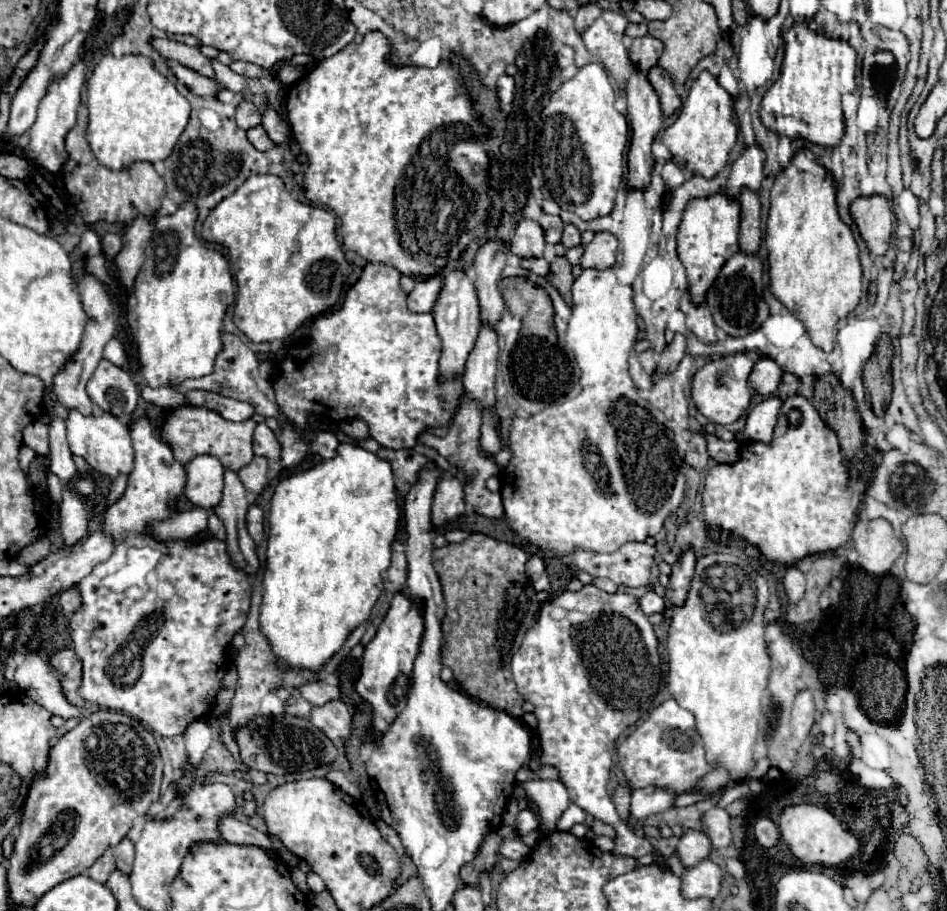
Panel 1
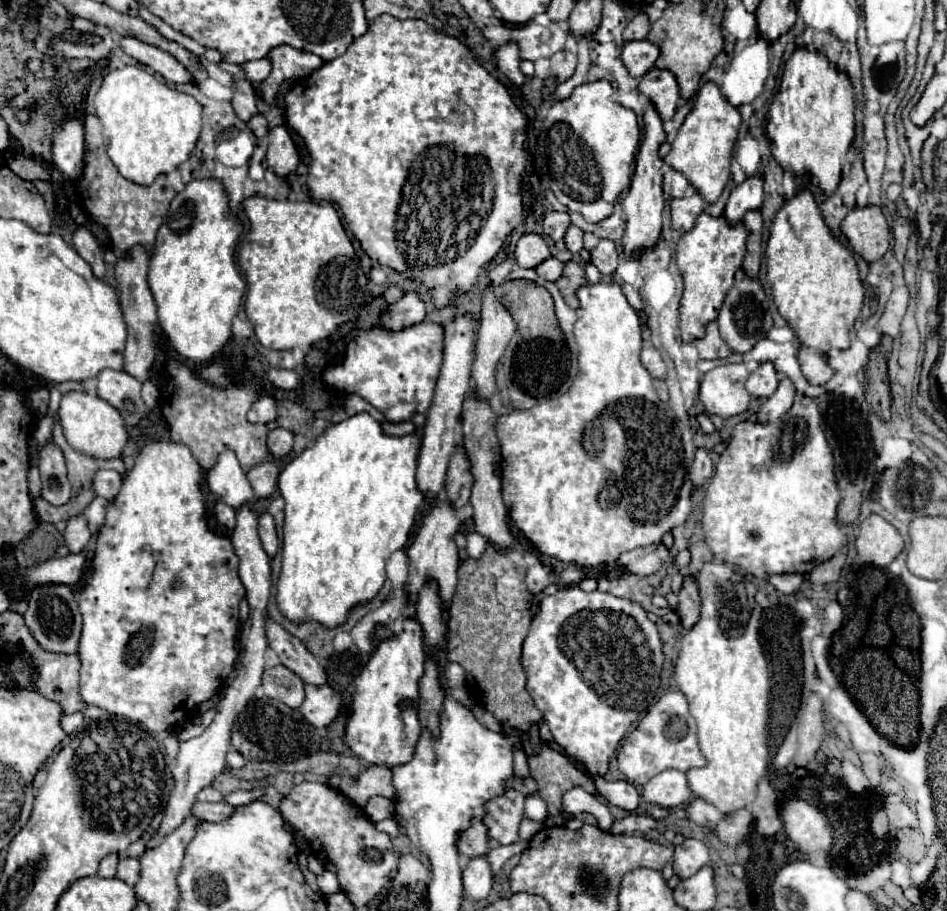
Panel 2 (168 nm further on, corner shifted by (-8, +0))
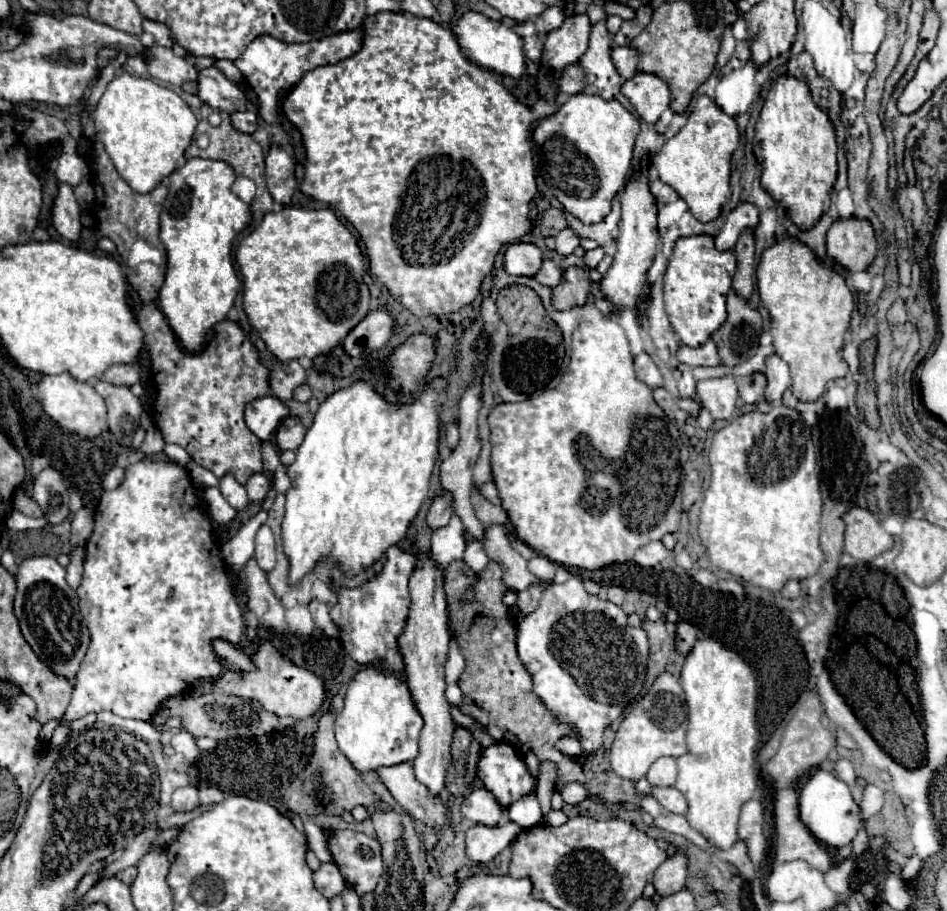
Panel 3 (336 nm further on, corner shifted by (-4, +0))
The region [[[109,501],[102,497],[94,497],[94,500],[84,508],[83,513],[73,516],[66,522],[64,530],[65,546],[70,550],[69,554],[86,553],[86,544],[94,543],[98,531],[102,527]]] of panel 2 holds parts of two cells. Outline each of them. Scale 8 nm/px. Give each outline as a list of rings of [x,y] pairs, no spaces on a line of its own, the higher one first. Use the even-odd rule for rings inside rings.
[[[94,497],[94,500],[83,510],[83,516],[86,518],[91,533],[92,543],[96,540],[98,531],[100,531],[100,527],[104,523],[108,506],[109,501],[106,501],[105,498]]]
[[[83,513],[67,520],[64,530],[65,546],[70,550],[69,554],[86,553],[86,544],[91,544],[91,533]]]

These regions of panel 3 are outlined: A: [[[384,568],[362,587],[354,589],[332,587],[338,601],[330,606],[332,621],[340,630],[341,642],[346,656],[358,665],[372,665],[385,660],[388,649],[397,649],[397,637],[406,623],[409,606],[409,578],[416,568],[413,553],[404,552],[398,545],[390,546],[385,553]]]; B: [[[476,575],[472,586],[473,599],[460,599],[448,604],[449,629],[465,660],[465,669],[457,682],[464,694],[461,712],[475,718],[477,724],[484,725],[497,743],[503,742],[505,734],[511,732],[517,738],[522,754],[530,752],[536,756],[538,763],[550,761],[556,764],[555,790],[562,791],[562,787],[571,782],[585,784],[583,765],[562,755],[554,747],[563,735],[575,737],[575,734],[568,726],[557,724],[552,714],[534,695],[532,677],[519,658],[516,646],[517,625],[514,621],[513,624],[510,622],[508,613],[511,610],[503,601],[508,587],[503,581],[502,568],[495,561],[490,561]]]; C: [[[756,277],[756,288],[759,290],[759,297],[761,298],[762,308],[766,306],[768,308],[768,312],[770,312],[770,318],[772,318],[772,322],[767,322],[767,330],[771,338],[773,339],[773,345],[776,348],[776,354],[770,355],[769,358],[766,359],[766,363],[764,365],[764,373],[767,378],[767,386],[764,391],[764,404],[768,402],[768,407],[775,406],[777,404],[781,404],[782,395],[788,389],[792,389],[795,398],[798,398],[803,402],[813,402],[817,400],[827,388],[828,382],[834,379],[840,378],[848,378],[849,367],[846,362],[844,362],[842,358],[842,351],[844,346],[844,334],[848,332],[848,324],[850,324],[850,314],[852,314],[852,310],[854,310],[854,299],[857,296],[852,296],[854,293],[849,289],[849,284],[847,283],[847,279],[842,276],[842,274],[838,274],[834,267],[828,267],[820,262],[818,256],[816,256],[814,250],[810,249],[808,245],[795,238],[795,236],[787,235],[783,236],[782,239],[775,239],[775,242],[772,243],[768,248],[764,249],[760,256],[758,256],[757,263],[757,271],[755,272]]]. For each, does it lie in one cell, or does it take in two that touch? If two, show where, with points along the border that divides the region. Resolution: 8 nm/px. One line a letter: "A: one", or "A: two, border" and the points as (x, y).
A: one
B: one
C: two, border (775, 354), (788, 366), (791, 387)

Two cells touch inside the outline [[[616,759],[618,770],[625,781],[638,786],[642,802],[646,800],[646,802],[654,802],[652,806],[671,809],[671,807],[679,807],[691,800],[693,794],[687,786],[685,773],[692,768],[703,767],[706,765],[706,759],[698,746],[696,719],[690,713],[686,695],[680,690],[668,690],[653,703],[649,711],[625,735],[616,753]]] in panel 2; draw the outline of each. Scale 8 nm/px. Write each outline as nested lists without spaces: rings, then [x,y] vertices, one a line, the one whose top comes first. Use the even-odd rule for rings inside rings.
[[[668,690],[649,711],[630,728],[616,753],[618,770],[625,781],[638,788],[668,768],[686,773],[692,768],[703,767],[706,759],[698,746],[696,719],[690,713],[688,699],[680,690]]]
[[[668,768],[653,776],[651,780],[639,788],[642,802],[654,802],[652,806],[663,809],[679,807],[687,803],[693,794],[687,786],[684,772],[675,768]]]

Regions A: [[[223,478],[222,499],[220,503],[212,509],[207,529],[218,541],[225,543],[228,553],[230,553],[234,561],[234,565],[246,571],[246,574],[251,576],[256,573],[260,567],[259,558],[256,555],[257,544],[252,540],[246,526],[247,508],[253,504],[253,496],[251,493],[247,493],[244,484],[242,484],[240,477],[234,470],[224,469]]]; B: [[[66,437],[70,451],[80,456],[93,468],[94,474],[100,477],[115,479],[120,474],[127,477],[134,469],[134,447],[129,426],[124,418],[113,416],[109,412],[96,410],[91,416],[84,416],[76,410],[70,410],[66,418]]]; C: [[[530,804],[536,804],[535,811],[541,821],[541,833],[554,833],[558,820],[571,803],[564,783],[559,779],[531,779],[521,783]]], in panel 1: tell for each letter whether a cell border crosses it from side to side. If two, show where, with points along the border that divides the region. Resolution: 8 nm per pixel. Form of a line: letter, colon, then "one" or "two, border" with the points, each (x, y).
A: two, border (212, 511), (224, 526), (225, 542)
B: one
C: one

